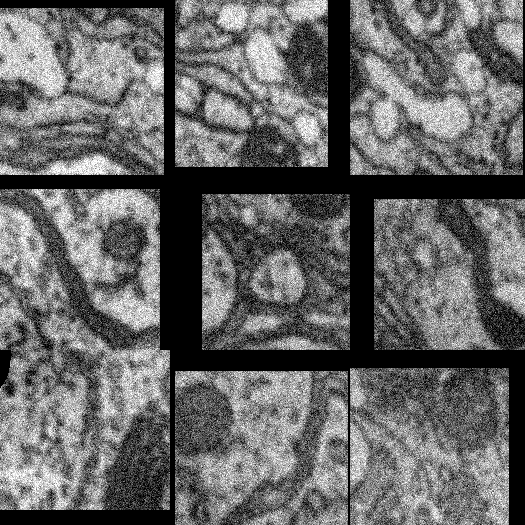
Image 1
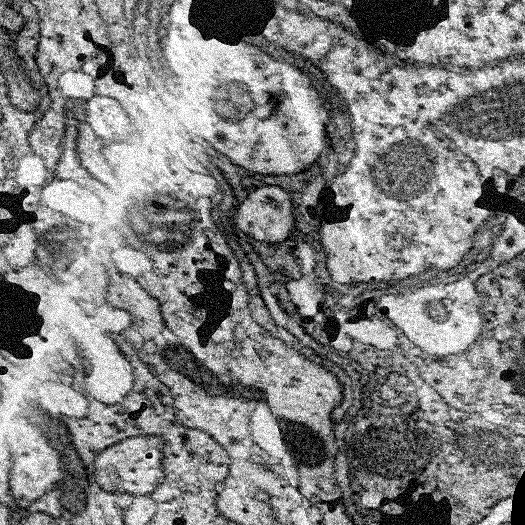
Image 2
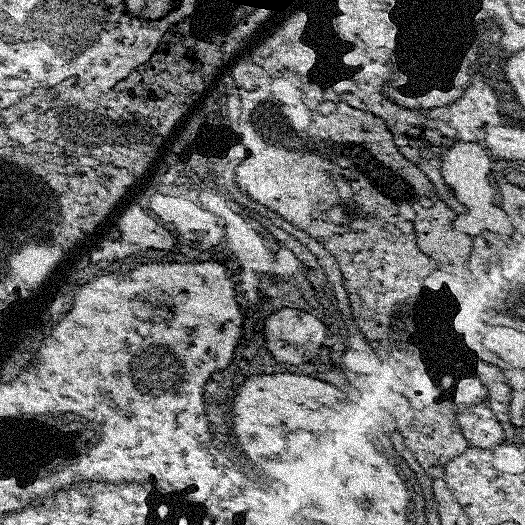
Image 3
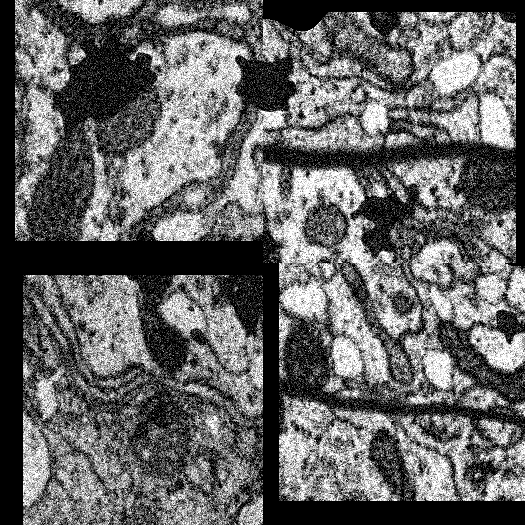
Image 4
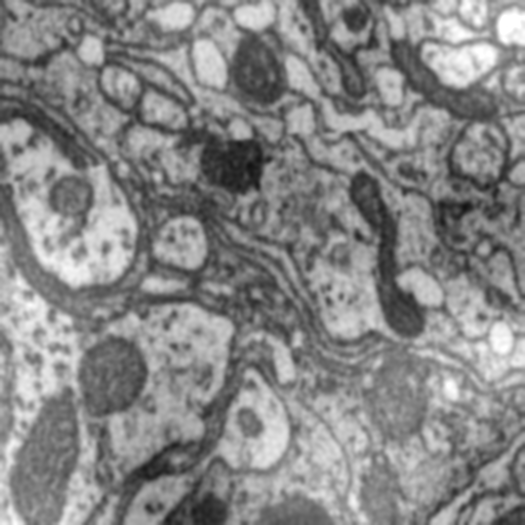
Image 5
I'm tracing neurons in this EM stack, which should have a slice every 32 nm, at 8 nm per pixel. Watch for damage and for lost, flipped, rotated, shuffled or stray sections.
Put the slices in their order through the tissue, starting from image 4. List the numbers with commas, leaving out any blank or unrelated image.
4, 5, 1, 2, 3

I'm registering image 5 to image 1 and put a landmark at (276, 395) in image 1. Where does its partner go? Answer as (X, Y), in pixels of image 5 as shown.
(194, 360)

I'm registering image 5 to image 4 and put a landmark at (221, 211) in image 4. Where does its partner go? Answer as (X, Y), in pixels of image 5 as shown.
(206, 470)

